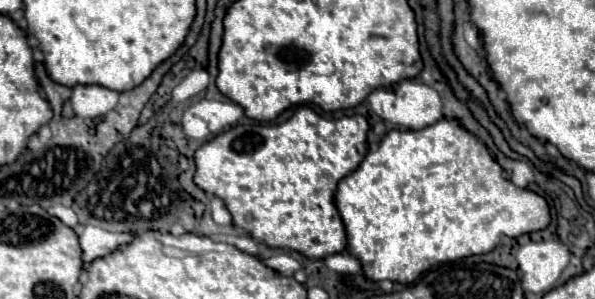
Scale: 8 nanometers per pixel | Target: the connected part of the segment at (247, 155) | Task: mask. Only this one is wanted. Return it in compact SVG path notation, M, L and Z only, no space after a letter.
M299 107L283 123L235 125L195 151L195 183L221 197L235 225L269 247L287 247L311 259L325 259L347 249L347 231L335 205L335 191L343 177L351 175L367 155L369 123L363 115L323 119L309 107Z

